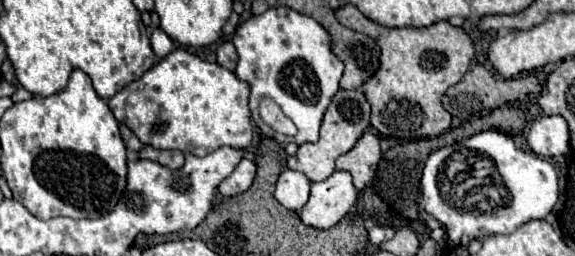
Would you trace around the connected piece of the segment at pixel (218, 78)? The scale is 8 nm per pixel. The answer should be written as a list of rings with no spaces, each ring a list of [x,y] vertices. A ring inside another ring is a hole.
[[[178,48],[150,68],[140,80],[128,84],[124,90],[112,96],[108,106],[116,120],[126,124],[142,140],[142,144],[150,144],[154,148],[178,148],[194,156],[206,156],[220,146],[246,148],[250,144],[252,124],[248,96],[250,84],[246,80],[240,80],[234,72],[222,68],[220,64],[200,60],[196,54]]]

